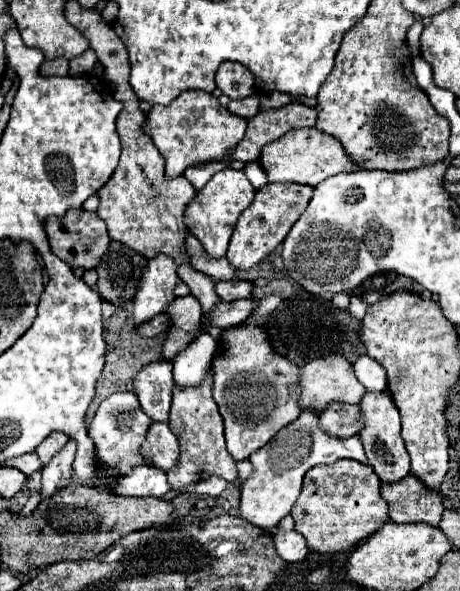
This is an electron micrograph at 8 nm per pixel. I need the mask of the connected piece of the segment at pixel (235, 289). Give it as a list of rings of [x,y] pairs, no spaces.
[[[249,280],[215,282],[215,292],[225,302],[233,302],[233,300],[239,300],[239,298],[251,298],[253,296],[253,282],[249,282]]]

